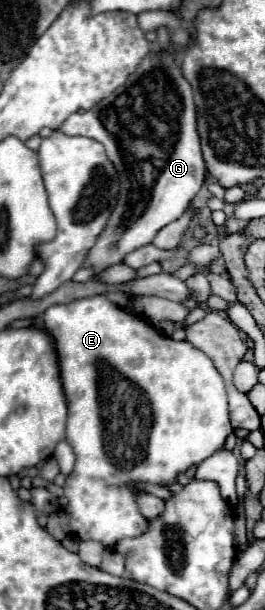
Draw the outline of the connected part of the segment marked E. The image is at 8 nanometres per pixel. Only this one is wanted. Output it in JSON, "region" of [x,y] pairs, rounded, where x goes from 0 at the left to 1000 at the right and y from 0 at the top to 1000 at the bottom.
{"region":[[[377,484],[189,500],[158,523],[219,582],[226,618],[257,654],[249,720],[287,743],[279,772],[242,792],[242,811],[257,815],[242,838],[264,844],[287,884],[355,884],[392,897],[430,897],[445,884],[536,877],[558,861],[513,831],[513,798],[483,792],[657,792],[679,772],[762,759],[845,733],[853,716],[883,707],[860,687],[845,621],[800,589],[717,559],[657,559],[611,549],[558,526],[475,513]]]}

